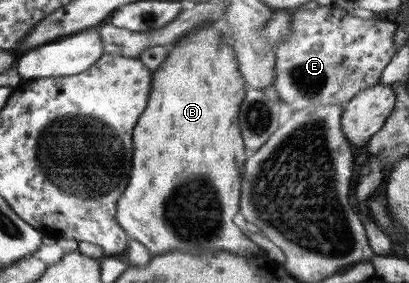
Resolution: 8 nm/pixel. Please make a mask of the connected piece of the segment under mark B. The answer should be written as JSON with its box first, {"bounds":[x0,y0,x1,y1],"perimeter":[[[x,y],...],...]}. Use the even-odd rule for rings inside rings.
{"bounds":[116,24,265,261],"perimeter":[[[203,24],[194,32],[185,34],[184,37],[172,46],[168,47],[167,59],[163,61],[159,69],[153,73],[151,79],[151,93],[147,102],[147,107],[139,116],[135,131],[133,131],[133,151],[132,151],[132,170],[130,178],[125,188],[125,192],[119,196],[116,205],[116,220],[118,224],[127,232],[129,238],[136,239],[139,243],[147,248],[151,257],[153,255],[163,255],[169,253],[167,249],[181,249],[185,253],[203,253],[203,251],[211,251],[211,249],[223,249],[223,251],[231,251],[231,253],[239,253],[239,257],[257,257],[260,261],[261,253],[265,251],[257,246],[252,240],[245,237],[245,233],[233,223],[233,215],[239,213],[239,193],[241,193],[241,179],[243,179],[243,165],[246,159],[245,146],[242,138],[241,130],[239,130],[239,108],[243,98],[245,98],[245,80],[239,73],[239,65],[235,59],[234,49],[222,40],[222,33],[219,31],[218,24]]]}

